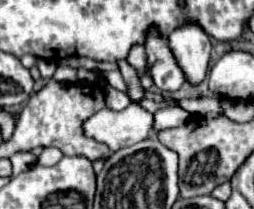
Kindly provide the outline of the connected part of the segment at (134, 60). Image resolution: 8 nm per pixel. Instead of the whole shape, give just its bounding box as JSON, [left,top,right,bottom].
[127,46,147,70]

